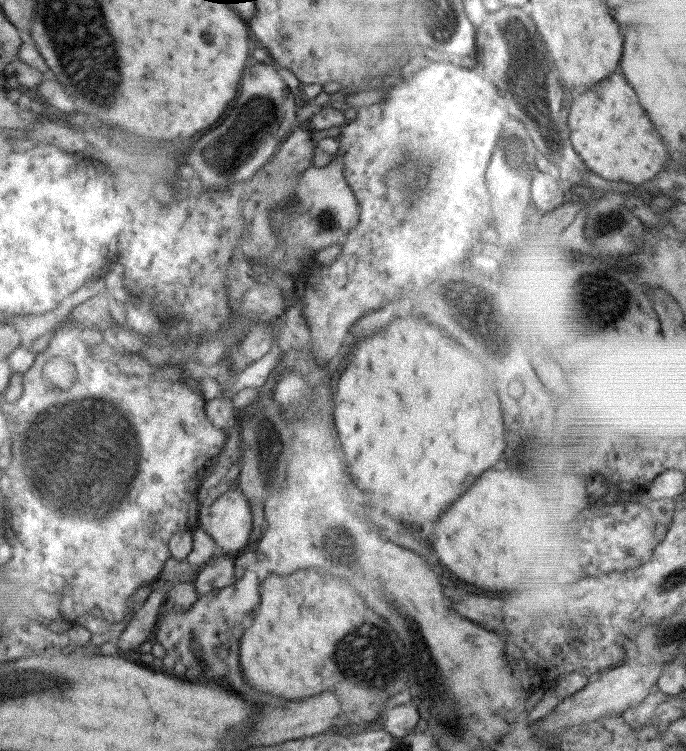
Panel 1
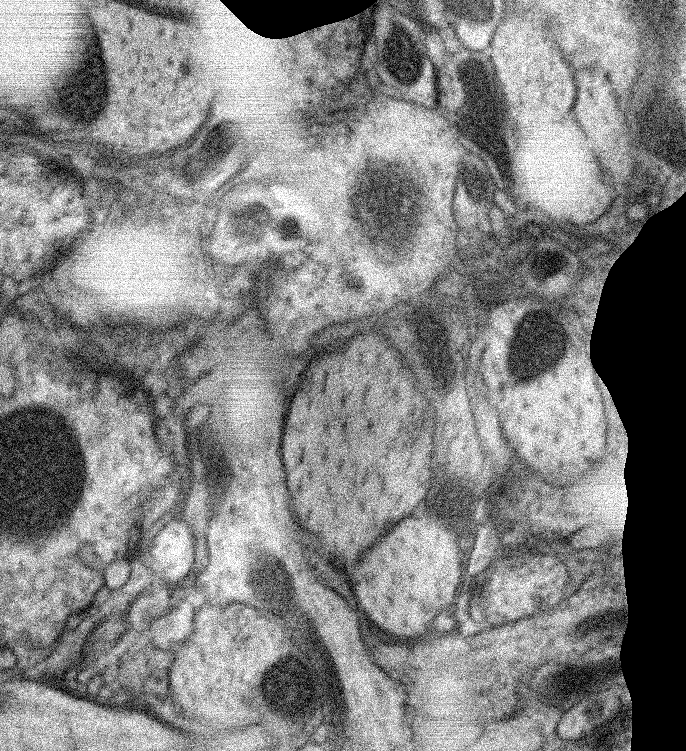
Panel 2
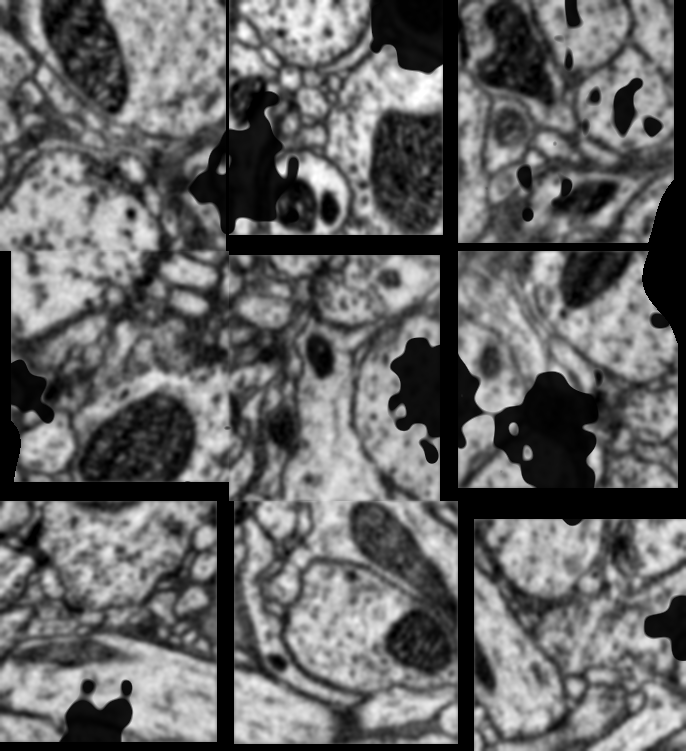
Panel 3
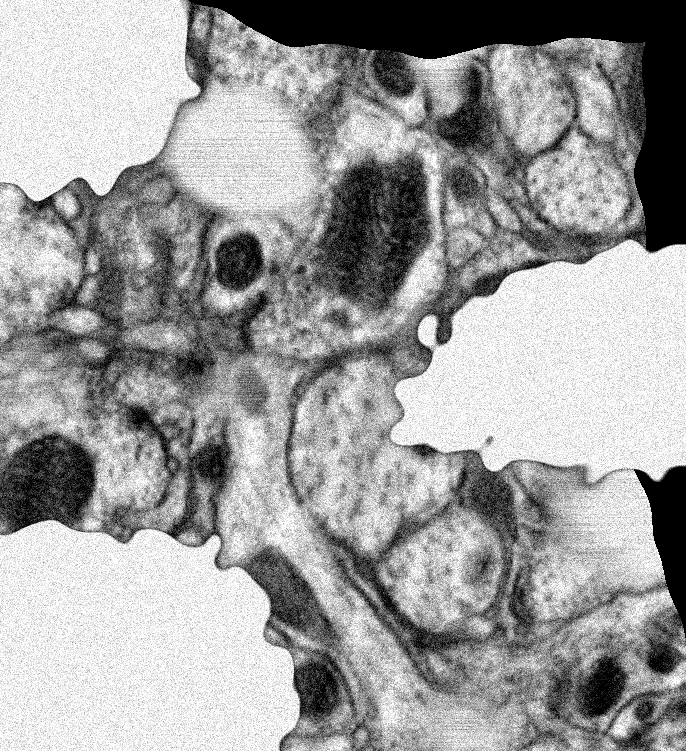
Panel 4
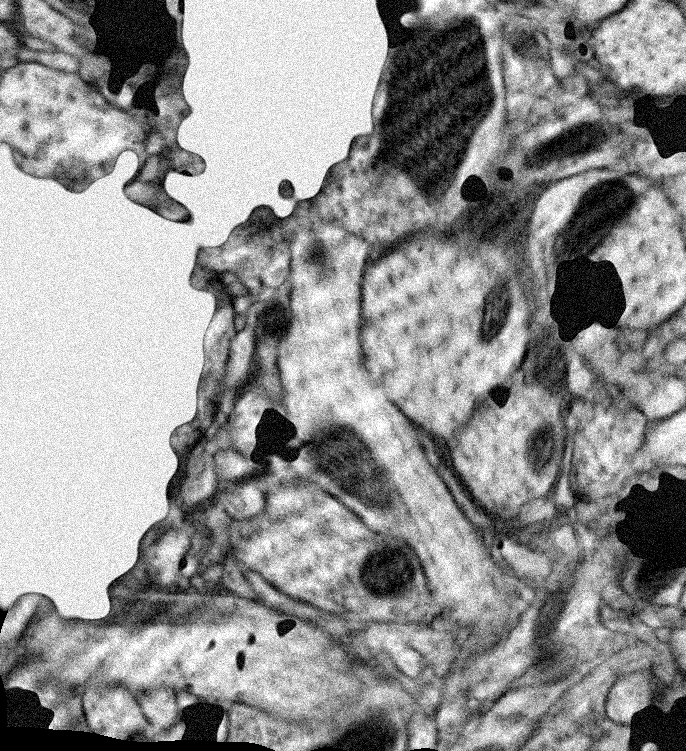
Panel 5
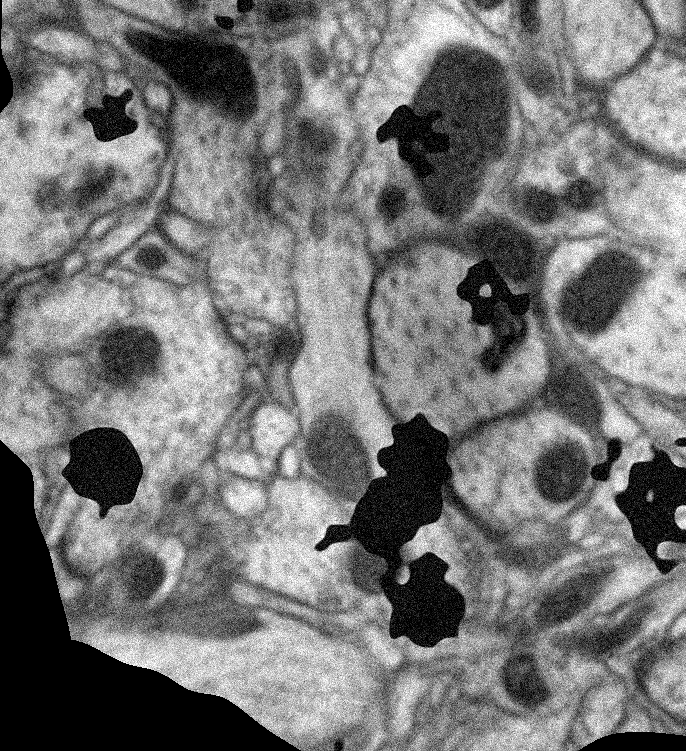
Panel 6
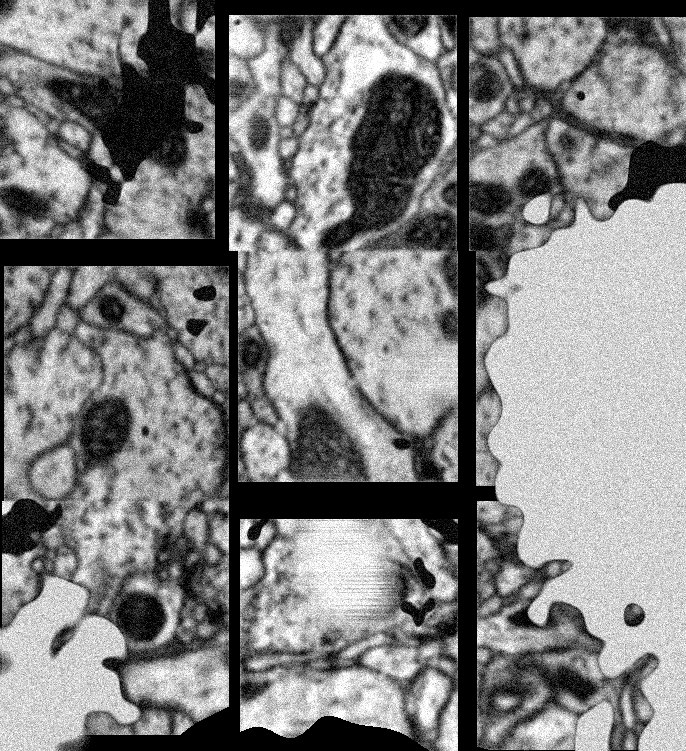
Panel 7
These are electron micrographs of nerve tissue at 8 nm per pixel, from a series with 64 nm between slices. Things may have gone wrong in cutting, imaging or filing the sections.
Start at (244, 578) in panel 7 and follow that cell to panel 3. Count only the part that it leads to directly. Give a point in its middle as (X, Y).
(284, 588)

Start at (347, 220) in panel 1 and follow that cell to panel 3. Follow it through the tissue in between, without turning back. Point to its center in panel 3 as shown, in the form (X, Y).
(308, 197)

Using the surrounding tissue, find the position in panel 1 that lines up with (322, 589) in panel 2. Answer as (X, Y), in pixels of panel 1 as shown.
(396, 549)

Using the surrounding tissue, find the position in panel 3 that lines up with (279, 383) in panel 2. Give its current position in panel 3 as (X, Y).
(343, 372)

